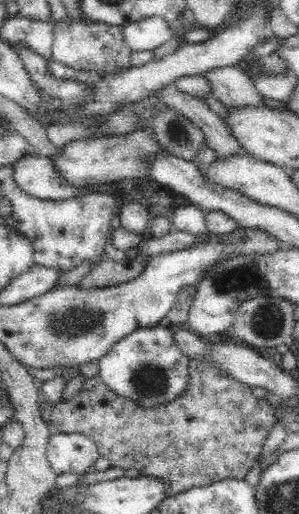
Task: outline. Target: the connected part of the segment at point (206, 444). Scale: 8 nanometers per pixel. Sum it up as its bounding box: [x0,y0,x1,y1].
[51,357,275,497]

